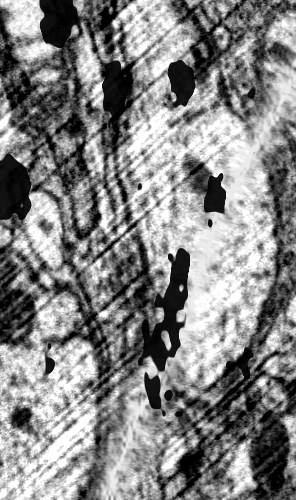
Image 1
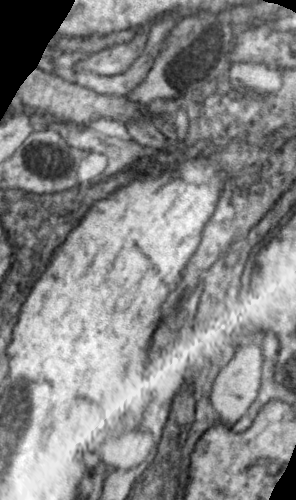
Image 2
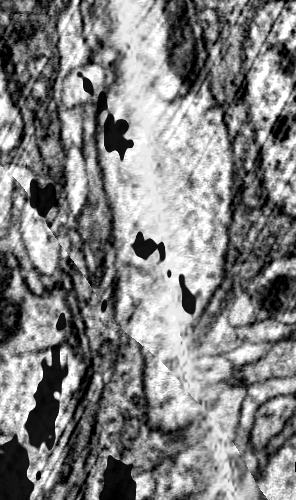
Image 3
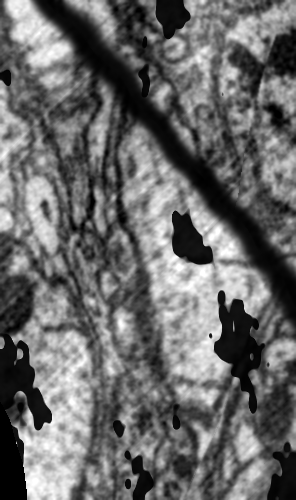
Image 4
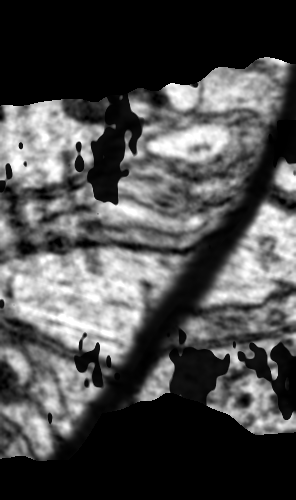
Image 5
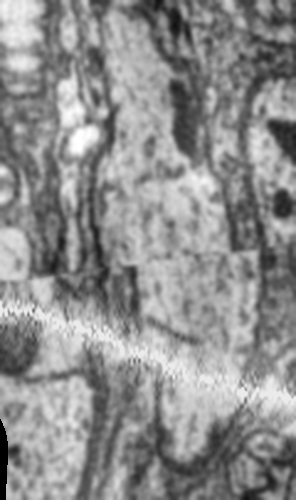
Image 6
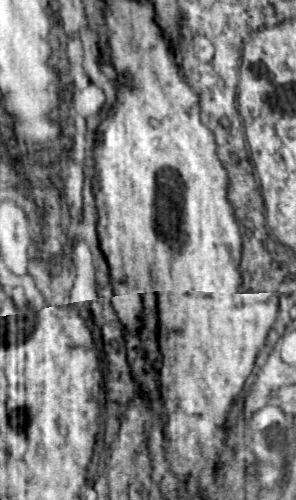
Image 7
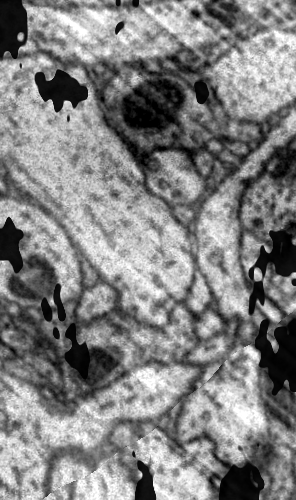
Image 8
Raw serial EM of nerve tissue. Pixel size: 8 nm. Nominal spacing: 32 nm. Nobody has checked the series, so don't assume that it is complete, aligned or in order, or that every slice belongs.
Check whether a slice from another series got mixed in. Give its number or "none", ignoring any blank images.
8

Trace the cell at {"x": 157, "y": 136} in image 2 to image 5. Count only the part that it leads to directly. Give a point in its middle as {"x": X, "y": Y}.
{"x": 45, "y": 392}

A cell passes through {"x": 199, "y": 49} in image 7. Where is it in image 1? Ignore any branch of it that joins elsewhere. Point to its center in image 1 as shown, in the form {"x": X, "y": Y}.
{"x": 221, "y": 38}

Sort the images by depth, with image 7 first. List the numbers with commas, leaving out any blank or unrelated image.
7, 5, 4, 1, 6, 3, 2

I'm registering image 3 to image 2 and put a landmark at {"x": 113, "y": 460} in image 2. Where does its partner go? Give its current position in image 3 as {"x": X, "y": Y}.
{"x": 87, "y": 69}

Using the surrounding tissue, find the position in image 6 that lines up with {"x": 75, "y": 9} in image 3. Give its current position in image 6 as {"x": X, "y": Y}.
{"x": 71, "y": 67}

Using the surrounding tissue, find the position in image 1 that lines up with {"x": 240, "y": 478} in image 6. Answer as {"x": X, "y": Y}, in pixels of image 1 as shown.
{"x": 258, "y": 402}

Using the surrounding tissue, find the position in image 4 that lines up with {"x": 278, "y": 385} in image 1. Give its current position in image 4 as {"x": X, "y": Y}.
{"x": 290, "y": 347}

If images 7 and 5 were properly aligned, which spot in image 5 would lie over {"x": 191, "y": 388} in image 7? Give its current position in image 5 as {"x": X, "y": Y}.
{"x": 36, "y": 284}

